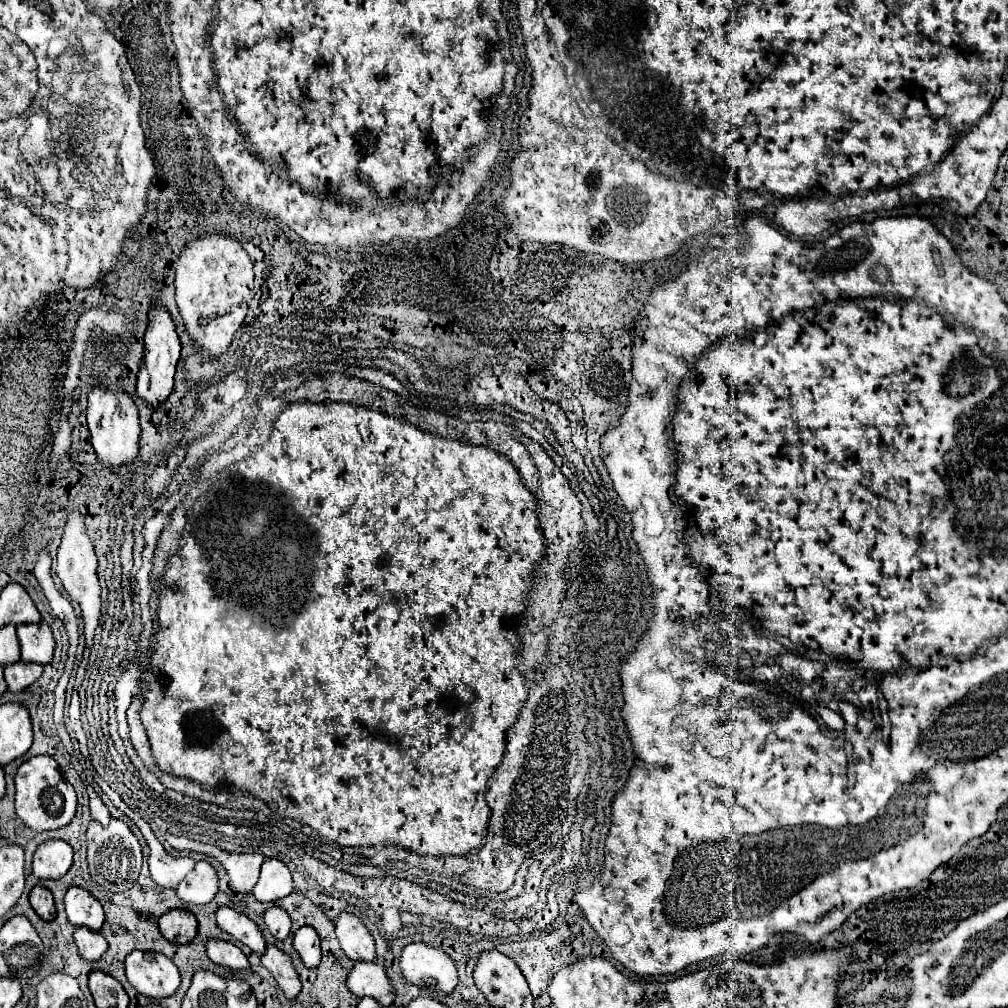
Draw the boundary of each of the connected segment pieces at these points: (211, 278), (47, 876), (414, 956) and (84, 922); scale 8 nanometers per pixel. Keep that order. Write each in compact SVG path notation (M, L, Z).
M209 232L203 238L193 240L189 246L185 246L179 254L179 260L175 262L175 300L181 312L181 318L185 322L185 328L191 336L191 340L199 346L201 354L207 358L217 358L225 354L233 342L235 332L241 328L243 318L247 314L249 302L253 300L253 262L249 260L247 252L241 248L241 244L225 234Z
M63 840L43 842L33 856L33 876L39 880L59 880L73 864L73 848Z
M409 944L399 960L401 976L407 984L427 986L443 994L451 994L457 986L457 968L453 960L439 948L427 944Z
M71 886L65 894L65 910L67 910L67 918L73 926L85 926L91 928L93 932L99 932L103 922L105 922L105 914L101 904L83 888Z

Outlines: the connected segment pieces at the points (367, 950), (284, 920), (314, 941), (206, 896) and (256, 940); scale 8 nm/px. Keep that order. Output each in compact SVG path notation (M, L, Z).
M341 912L335 922L335 934L349 960L353 962L375 960L375 942L369 930L363 926L363 922L357 916Z
M275 906L275 908L269 908L269 910L265 912L263 920L265 920L269 932L271 932L279 942L283 942L283 940L289 936L291 920L289 920L289 916L287 916L287 912L285 912L283 908L277 908L277 906Z
M303 926L293 936L293 946L307 968L317 968L321 962L321 948L319 936L311 926Z
M199 860L195 864L195 868L185 876L185 880L177 886L177 896L185 904L205 906L207 902L213 900L217 890L219 888L217 888L217 872L215 872L215 868L209 862Z
M223 906L223 908L217 910L215 918L217 918L217 926L223 932L227 932L233 938L241 940L245 946L249 946L257 954L265 952L265 940L263 940L261 932L259 932L257 924L253 920L249 920L245 914L239 914L239 912Z

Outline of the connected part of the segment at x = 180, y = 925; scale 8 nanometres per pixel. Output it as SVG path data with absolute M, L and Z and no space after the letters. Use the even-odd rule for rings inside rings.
M171 910L159 918L159 930L163 938L173 944L189 944L197 936L197 920L193 914L183 910Z

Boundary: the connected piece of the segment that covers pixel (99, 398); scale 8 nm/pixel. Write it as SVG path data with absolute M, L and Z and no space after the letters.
M93 388L87 404L87 424L91 432L91 444L107 470L119 474L119 470L139 458L139 416L133 400L127 394L111 392L105 388Z

